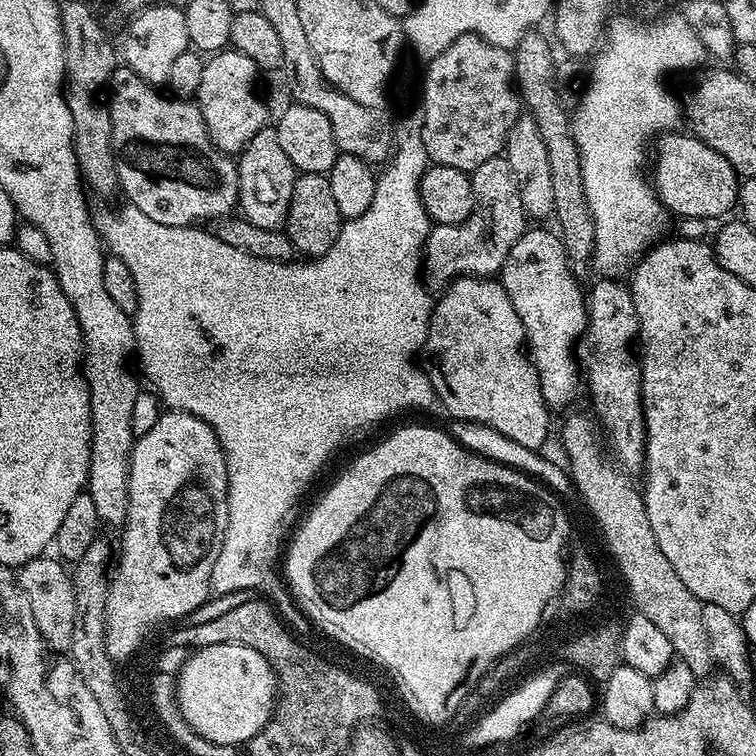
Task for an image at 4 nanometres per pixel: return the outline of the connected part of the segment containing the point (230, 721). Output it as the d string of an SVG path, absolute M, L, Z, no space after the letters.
M223 644L195 649L185 659L174 683L184 719L212 744L247 745L272 720L277 704L276 669L250 646Z

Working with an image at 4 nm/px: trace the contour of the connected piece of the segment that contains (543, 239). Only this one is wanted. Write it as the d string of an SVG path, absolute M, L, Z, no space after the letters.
M544 226L532 227L524 231L518 242L514 242L514 250L506 254L498 279L506 294L510 294L518 318L522 318L526 351L538 370L542 398L549 409L557 410L575 398L576 383L582 380L576 345L588 325L588 306L585 289L568 265L563 239L555 231L547 232Z

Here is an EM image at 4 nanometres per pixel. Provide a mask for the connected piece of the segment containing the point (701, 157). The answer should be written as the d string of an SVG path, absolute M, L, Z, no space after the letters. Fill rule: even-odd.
M680 130L659 137L655 141L655 148L656 165L653 168L651 165L650 179L656 195L669 213L677 212L692 220L716 220L737 207L741 181L734 166L730 166L730 162L726 162L718 150L710 150L710 146L706 146L706 142L697 136L683 136Z

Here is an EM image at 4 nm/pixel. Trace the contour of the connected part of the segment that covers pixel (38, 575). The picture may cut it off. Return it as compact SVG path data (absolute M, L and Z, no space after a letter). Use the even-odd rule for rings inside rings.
M55 555L35 556L30 562L19 565L16 582L22 594L30 602L30 611L34 613L34 623L38 634L42 634L45 645L53 653L70 653L70 641L74 638L76 607L74 606L74 582L69 569Z

